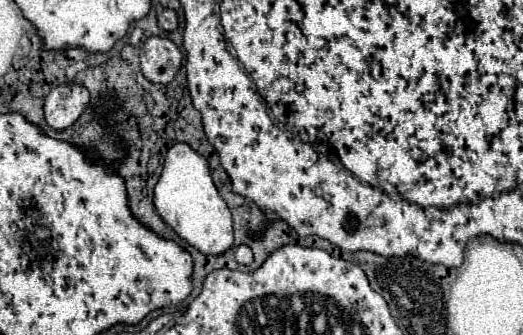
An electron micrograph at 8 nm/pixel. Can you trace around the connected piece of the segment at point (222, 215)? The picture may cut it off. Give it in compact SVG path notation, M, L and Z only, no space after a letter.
M184 142L174 144L166 154L162 176L154 188L154 206L180 238L204 254L222 254L234 242L232 216L212 182L208 160Z

